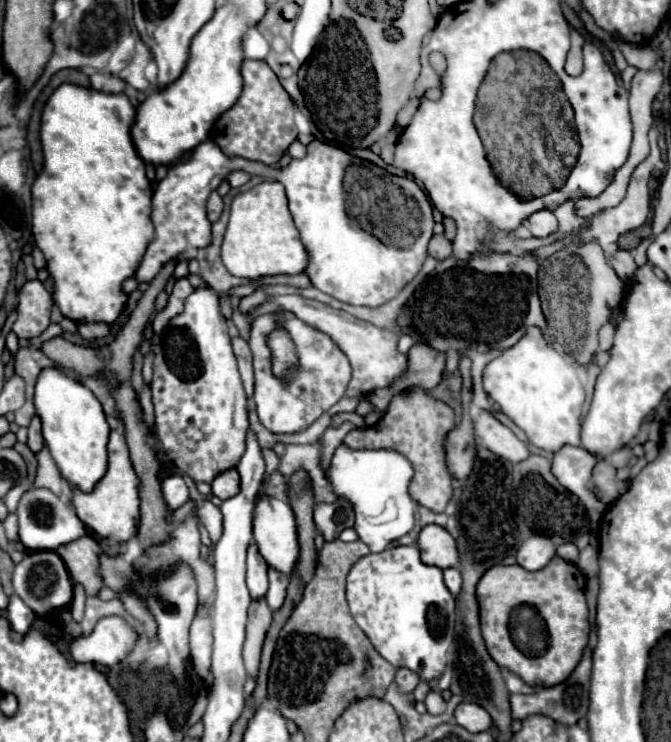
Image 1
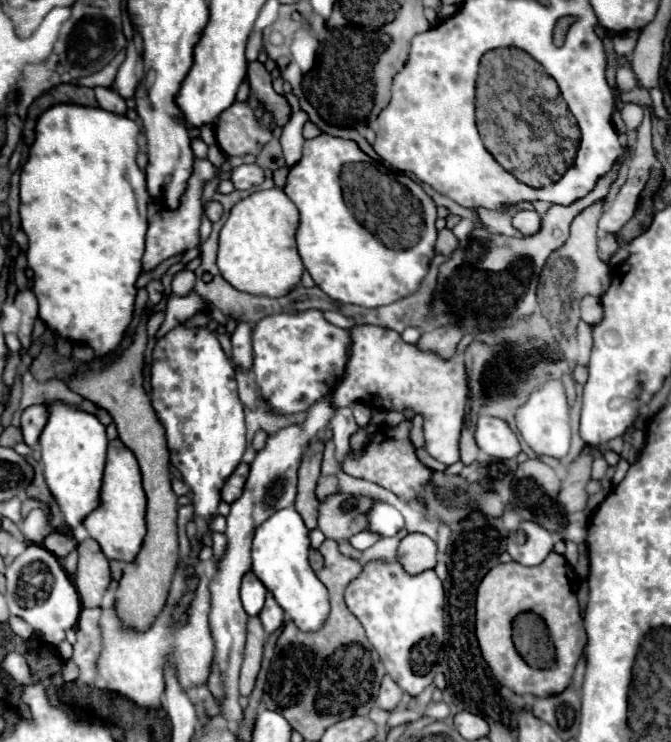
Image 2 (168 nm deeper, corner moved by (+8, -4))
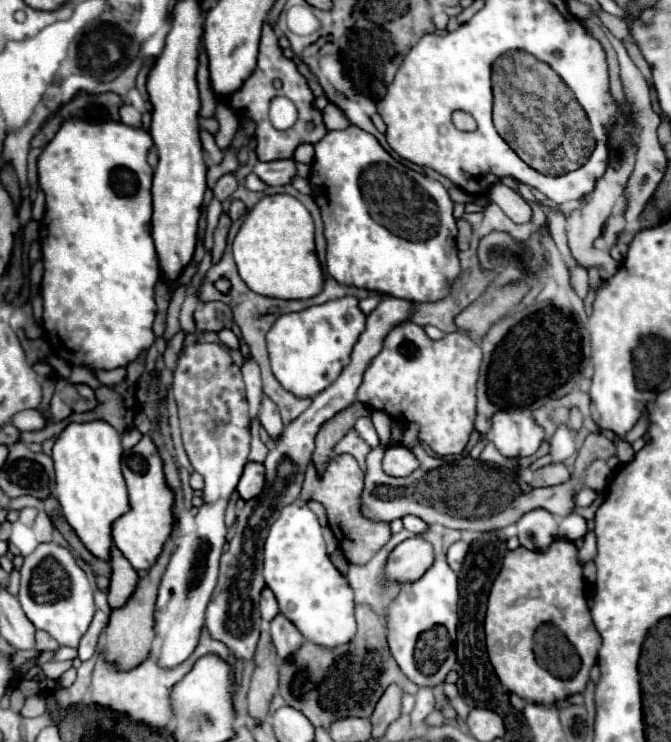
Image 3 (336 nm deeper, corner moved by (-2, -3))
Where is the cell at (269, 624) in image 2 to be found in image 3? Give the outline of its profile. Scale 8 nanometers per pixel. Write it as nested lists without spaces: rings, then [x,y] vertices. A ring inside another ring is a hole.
[[[277,613],[275,619],[271,621],[271,637],[273,637],[277,655],[281,661],[287,659],[305,641],[303,635],[299,633],[299,629],[295,629],[295,625],[291,625],[291,621],[287,621],[287,617],[283,617],[283,613]]]

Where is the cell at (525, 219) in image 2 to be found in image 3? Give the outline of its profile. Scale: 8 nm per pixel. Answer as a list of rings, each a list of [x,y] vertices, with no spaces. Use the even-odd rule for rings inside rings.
[[[503,183],[493,185],[491,191],[487,193],[487,197],[493,199],[493,203],[497,203],[513,223],[527,223],[533,219],[533,211],[531,211],[529,203],[525,203],[519,193],[511,191]]]

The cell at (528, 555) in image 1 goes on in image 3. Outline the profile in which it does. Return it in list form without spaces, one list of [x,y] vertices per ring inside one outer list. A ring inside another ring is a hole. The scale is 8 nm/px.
[[[535,509],[523,515],[517,523],[519,543],[525,549],[547,549],[557,539],[557,521],[545,509]]]

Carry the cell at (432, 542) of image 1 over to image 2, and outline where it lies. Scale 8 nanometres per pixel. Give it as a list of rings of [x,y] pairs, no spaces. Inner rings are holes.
[[[407,534],[399,548],[397,548],[397,562],[403,566],[403,570],[411,576],[435,568],[437,564],[437,546],[435,542],[425,534]]]

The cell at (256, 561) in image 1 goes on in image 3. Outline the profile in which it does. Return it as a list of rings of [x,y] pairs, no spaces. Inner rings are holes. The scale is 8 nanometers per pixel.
[[[263,589],[261,591],[261,603],[259,603],[259,609],[261,609],[261,617],[265,621],[271,621],[277,613],[279,613],[279,607],[277,607],[277,599],[275,595],[271,593],[271,589]]]

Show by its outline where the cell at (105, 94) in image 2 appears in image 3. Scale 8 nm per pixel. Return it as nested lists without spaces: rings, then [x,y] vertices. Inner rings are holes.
[[[123,103],[121,109],[119,109],[119,117],[125,125],[131,125],[131,127],[141,127],[141,113],[129,105],[129,103]]]

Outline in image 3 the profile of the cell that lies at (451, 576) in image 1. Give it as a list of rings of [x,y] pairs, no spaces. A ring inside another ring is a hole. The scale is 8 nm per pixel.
[[[457,541],[457,543],[453,543],[453,545],[449,547],[449,551],[445,553],[447,563],[449,563],[449,567],[451,567],[453,571],[459,571],[459,569],[461,569],[461,563],[463,563],[463,559],[465,559],[465,555],[467,555],[467,549],[469,549],[469,543]]]

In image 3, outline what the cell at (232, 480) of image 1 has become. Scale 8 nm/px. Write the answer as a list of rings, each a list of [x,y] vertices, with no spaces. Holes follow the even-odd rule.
[[[247,463],[245,465],[245,471],[243,471],[243,477],[237,485],[237,493],[241,499],[253,499],[261,493],[263,489],[263,483],[265,483],[265,469],[261,463]]]

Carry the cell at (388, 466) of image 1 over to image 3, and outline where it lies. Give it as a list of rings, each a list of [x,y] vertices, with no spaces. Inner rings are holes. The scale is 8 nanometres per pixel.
[[[405,515],[405,517],[403,517],[403,527],[405,527],[407,531],[415,533],[415,535],[421,535],[421,533],[427,529],[427,523],[421,521],[421,519],[415,517],[415,515]]]

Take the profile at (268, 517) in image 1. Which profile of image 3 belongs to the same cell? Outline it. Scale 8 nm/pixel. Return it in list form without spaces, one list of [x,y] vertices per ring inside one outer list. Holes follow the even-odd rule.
[[[303,499],[287,505],[271,525],[265,541],[263,577],[275,593],[279,611],[295,623],[301,635],[321,647],[337,647],[355,635],[353,591],[347,579],[333,567],[327,557],[321,525]]]

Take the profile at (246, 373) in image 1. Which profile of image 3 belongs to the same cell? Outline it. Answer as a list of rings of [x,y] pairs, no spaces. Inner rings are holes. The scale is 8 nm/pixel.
[[[269,397],[261,399],[261,411],[259,411],[259,421],[271,435],[271,439],[279,437],[283,431],[283,423],[279,417],[279,409],[275,409],[275,403]]]

